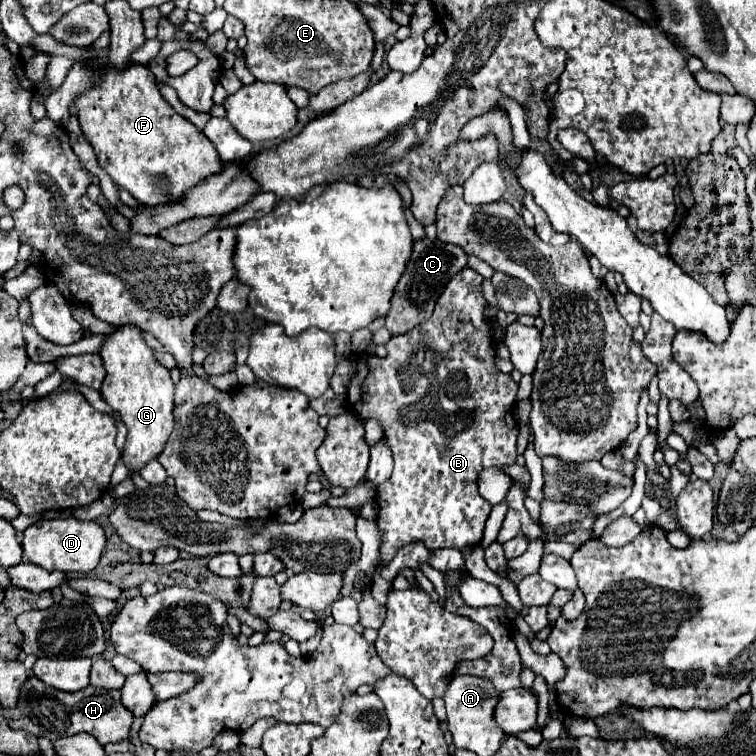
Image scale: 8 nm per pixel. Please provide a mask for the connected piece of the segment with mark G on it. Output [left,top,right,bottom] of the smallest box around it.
[99,325,175,473]

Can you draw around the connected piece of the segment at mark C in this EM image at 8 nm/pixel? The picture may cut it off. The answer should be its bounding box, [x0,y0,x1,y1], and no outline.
[387,237,467,335]

